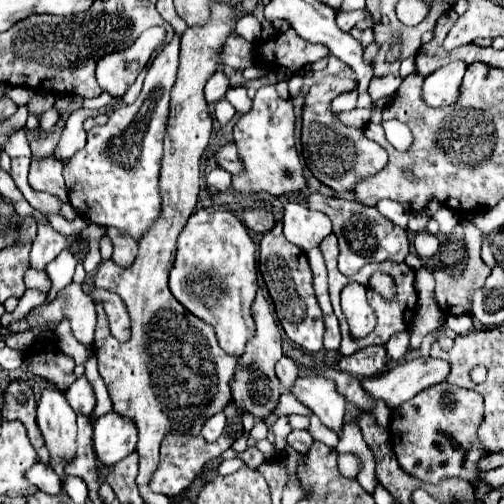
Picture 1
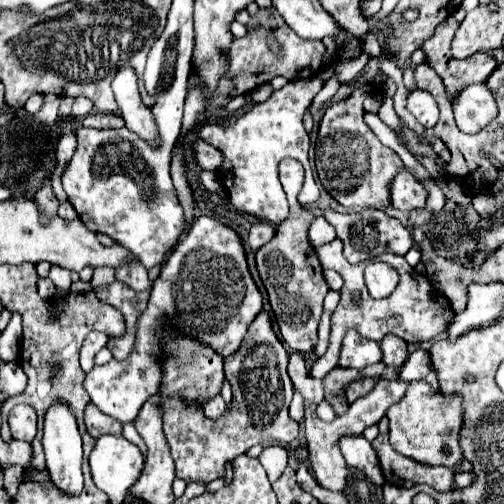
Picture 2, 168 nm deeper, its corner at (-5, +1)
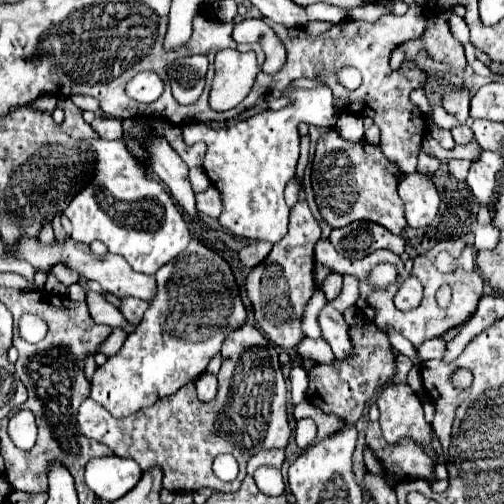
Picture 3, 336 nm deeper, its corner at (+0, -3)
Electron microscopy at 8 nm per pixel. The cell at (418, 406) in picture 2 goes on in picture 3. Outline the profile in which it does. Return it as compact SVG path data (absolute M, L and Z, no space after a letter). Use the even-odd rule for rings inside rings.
M390 384L386 386L378 400L380 410L380 428L388 444L396 446L400 438L412 438L418 446L430 450L434 444L434 430L424 420L422 402L412 392L408 384Z

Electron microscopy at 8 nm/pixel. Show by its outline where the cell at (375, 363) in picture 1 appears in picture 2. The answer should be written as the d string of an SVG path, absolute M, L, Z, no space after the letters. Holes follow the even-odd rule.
M351 328L351 332L347 332L347 336L343 338L343 348L339 354L339 366L359 370L359 368L365 368L365 366L371 366L377 362L381 362L379 344L359 336L359 332L355 332Z

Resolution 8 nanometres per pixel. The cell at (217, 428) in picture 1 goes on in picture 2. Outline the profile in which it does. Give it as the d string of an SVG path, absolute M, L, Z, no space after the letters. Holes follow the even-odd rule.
M215 396L215 398L211 398L207 404L205 404L205 414L209 416L209 418L219 418L223 412L225 412L225 408L227 408L227 404L225 404L225 400L221 398L221 396Z

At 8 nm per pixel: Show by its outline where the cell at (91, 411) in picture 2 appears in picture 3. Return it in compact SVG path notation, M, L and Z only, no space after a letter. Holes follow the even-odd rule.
M244 324L242 328L230 332L222 344L222 366L218 372L218 396L210 404L200 404L196 398L194 384L182 386L172 396L166 396L158 400L150 408L142 408L140 412L126 416L126 418L114 418L106 408L96 404L94 400L86 398L82 406L78 408L78 428L80 432L96 440L100 444L106 444L112 448L114 454L122 458L132 458L140 464L142 470L148 470L152 466L160 466L164 472L162 484L170 492L196 492L200 488L210 488L218 492L236 492L240 488L240 482L246 476L246 462L250 456L260 452L262 448L286 448L292 436L292 428L288 422L288 408L286 408L286 380L280 372L278 364L278 350L268 344L268 338L252 324ZM220 454L232 454L238 464L240 472L238 478L232 482L222 482L212 472L212 462Z

